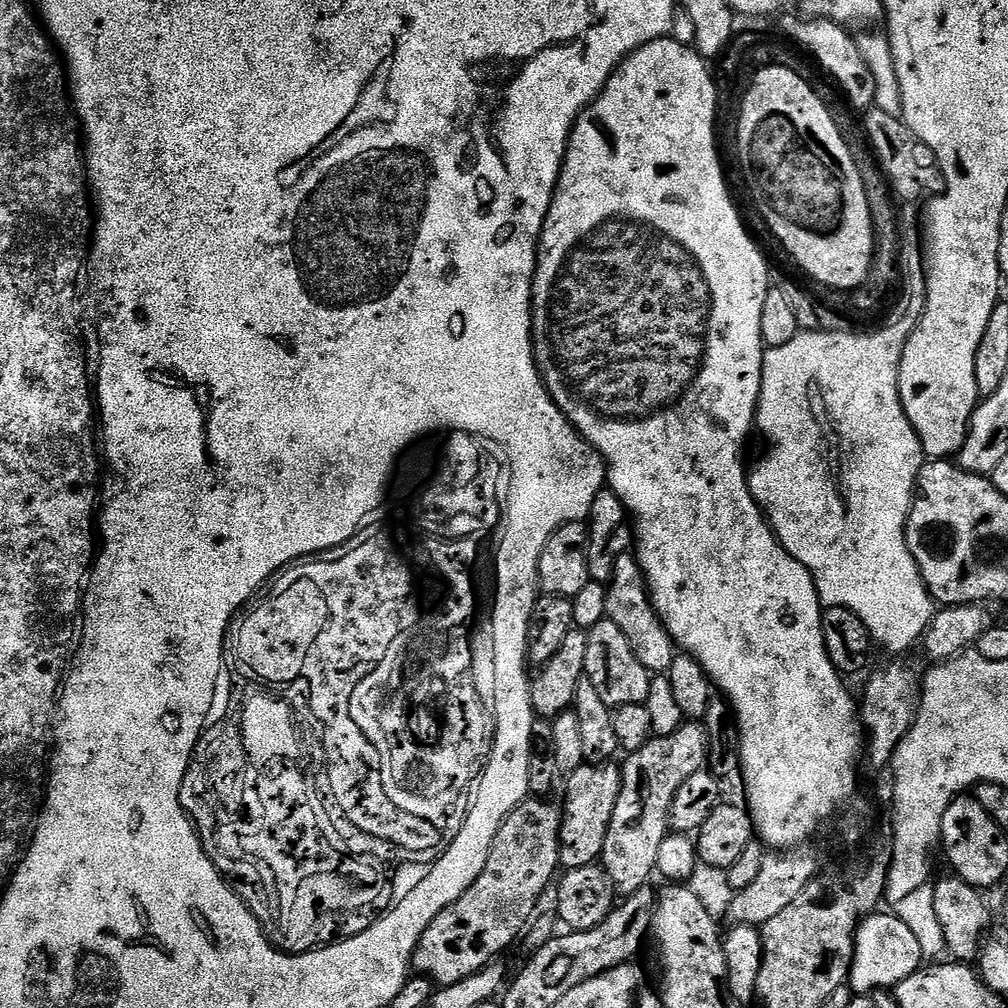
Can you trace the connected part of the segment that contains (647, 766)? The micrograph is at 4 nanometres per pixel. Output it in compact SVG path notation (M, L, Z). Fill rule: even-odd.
M685 722L674 734L657 736L648 741L642 750L631 753L620 768L622 790L618 806L614 806L614 818L610 818L610 830L606 832L606 846L599 863L608 875L613 889L621 897L633 896L656 872L658 846L670 835L670 806L678 786L690 778L690 774L705 771L708 762L708 733L700 722Z

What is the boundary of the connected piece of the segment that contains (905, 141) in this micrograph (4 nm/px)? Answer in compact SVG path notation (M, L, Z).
M875 106L867 109L863 116L862 131L867 143L872 149L876 163L884 172L884 177L888 179L893 193L901 201L904 199L904 202L920 202L916 200L922 199L921 201L923 201L925 198L941 195L945 191L943 175L931 163L928 165L920 161L921 145L918 143L916 135L904 125L903 119L893 118L890 114L886 114L886 110Z

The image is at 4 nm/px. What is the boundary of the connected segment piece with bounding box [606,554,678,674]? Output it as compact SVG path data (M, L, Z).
M617 555L612 580L606 587L608 590L608 597L606 598L607 619L612 620L614 626L618 626L618 630L622 630L622 634L626 634L638 662L642 662L642 666L646 666L648 673L667 673L668 667L672 665L672 659L678 655L678 649L672 643L671 634L666 630L666 626L660 621L660 616L654 610L652 598L648 595L648 581L644 578L644 571L640 569L639 559L635 555Z

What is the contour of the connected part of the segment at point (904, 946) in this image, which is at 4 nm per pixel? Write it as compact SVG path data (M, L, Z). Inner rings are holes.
M895 914L880 915L863 917L856 930L856 949L850 973L850 988L856 994L876 994L879 988L895 989L897 984L914 975L922 964L913 931Z

